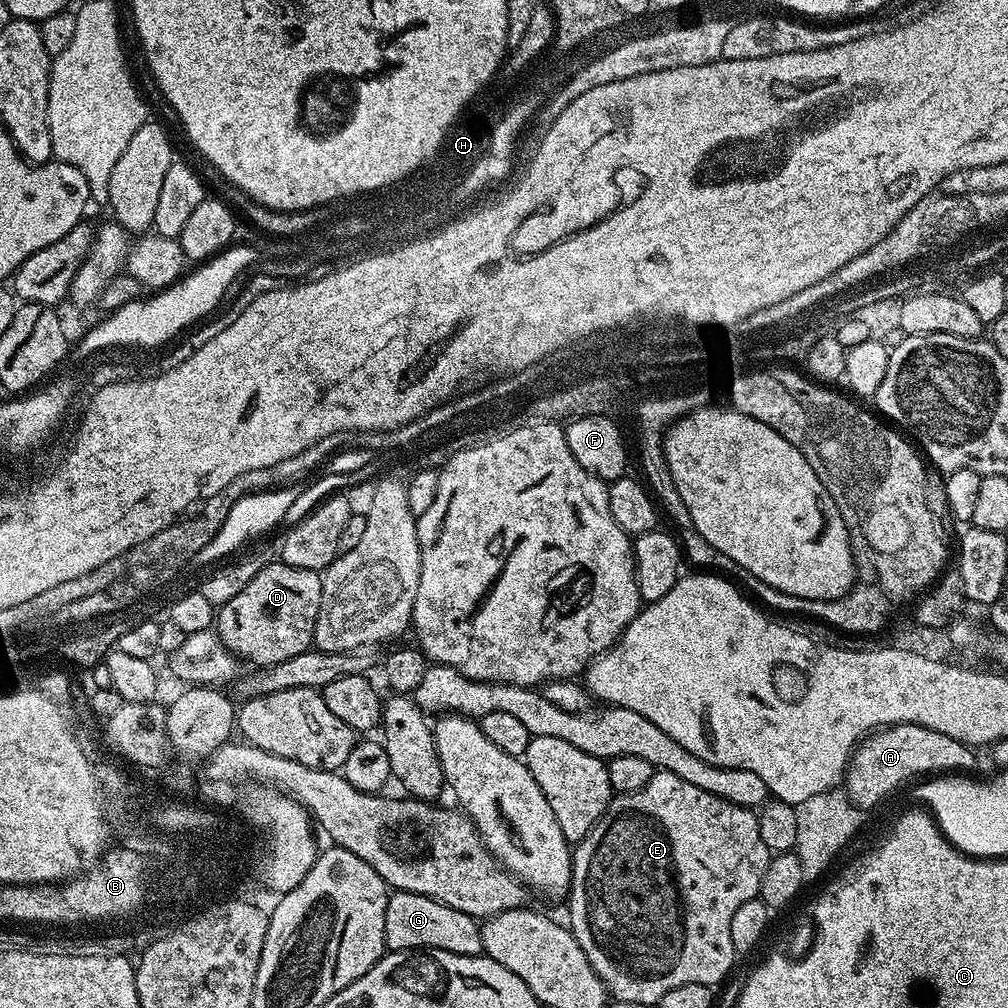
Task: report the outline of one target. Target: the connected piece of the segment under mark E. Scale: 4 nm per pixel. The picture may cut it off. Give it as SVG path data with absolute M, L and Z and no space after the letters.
M656 770L653 771L650 782L642 786L642 790L625 796L617 795L605 810L604 817L590 830L588 837L575 845L572 853L572 886L566 897L567 923L578 946L582 946L582 954L590 958L590 966L594 966L598 978L602 978L613 1001L656 1006L659 1005L662 994L666 994L666 990L674 990L674 986L686 986L686 982L716 986L733 971L732 963L738 960L738 953L734 950L734 942L730 942L730 921L734 919L742 902L750 902L759 897L762 874L766 874L770 859L770 851L759 834L757 817L755 811L734 806L714 794L706 794L706 790L698 790L698 786L690 786L690 782L682 782L678 774Z

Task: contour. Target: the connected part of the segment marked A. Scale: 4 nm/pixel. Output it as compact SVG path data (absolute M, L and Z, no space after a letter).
M893 724L865 735L857 743L842 784L857 807L870 810L883 802L887 792L894 791L907 780L915 781L929 774L975 773L976 756L972 752L975 751L969 745L958 742L958 738L950 738L950 734L938 734L938 730L917 724Z

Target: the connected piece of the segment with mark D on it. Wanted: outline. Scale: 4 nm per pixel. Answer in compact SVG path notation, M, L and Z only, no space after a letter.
M283 562L266 565L254 579L248 583L230 602L223 604L217 611L216 633L220 641L233 655L242 660L250 660L255 667L268 667L284 662L296 654L304 653L313 645L313 630L317 622L318 610L321 608L322 576L314 570L302 570Z

